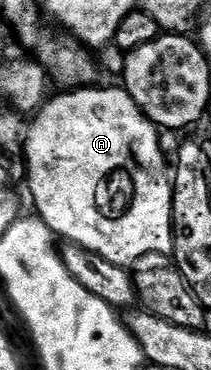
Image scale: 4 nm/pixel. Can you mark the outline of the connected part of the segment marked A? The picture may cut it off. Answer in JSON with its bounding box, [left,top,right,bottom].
[23,85,175,268]

